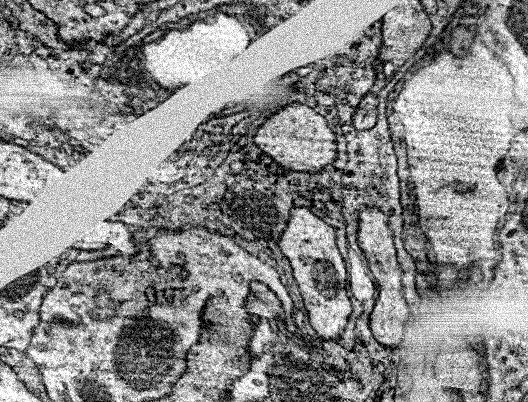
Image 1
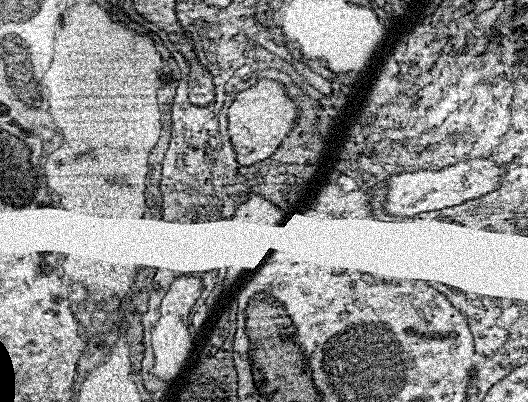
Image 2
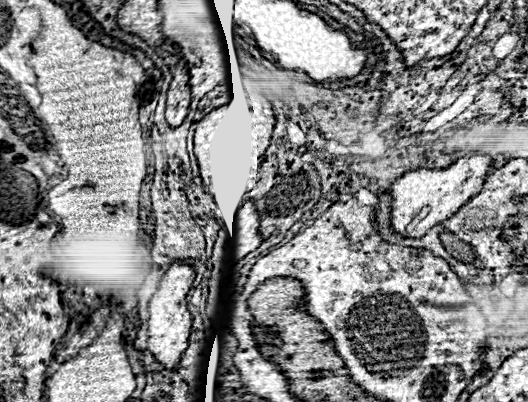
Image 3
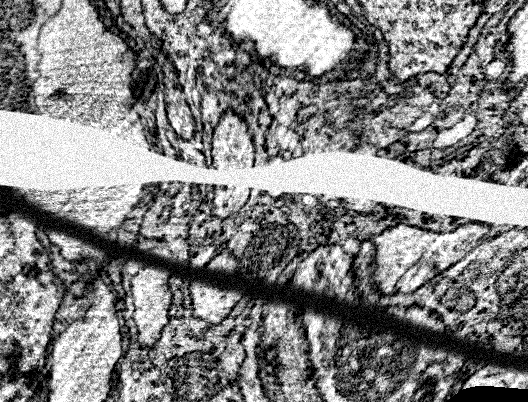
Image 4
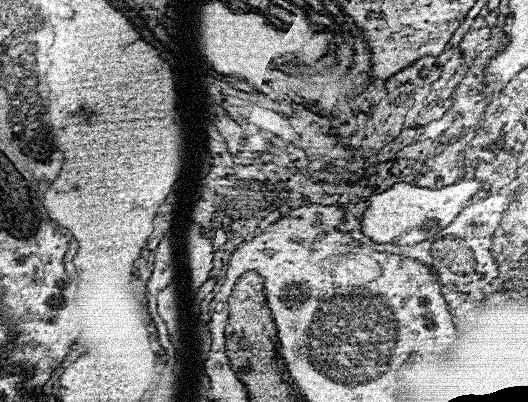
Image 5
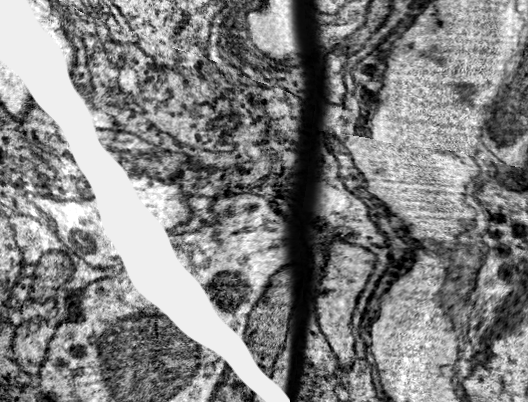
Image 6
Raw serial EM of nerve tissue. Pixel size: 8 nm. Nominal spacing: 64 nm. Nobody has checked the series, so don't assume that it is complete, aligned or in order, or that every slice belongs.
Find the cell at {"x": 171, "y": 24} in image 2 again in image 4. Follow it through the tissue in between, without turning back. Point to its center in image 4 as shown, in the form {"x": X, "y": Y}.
{"x": 131, "y": 6}

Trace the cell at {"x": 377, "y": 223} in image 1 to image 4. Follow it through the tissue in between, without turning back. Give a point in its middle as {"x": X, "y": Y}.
{"x": 152, "y": 296}

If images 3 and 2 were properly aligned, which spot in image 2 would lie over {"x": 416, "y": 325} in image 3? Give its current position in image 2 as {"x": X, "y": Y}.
{"x": 396, "y": 356}

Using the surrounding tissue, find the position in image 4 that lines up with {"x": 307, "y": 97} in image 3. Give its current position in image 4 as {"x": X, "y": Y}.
{"x": 297, "y": 106}

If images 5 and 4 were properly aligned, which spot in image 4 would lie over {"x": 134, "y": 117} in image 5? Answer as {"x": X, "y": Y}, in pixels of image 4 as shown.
{"x": 101, "y": 105}

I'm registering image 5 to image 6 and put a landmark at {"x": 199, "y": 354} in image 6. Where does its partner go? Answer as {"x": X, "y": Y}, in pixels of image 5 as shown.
{"x": 304, "y": 343}

